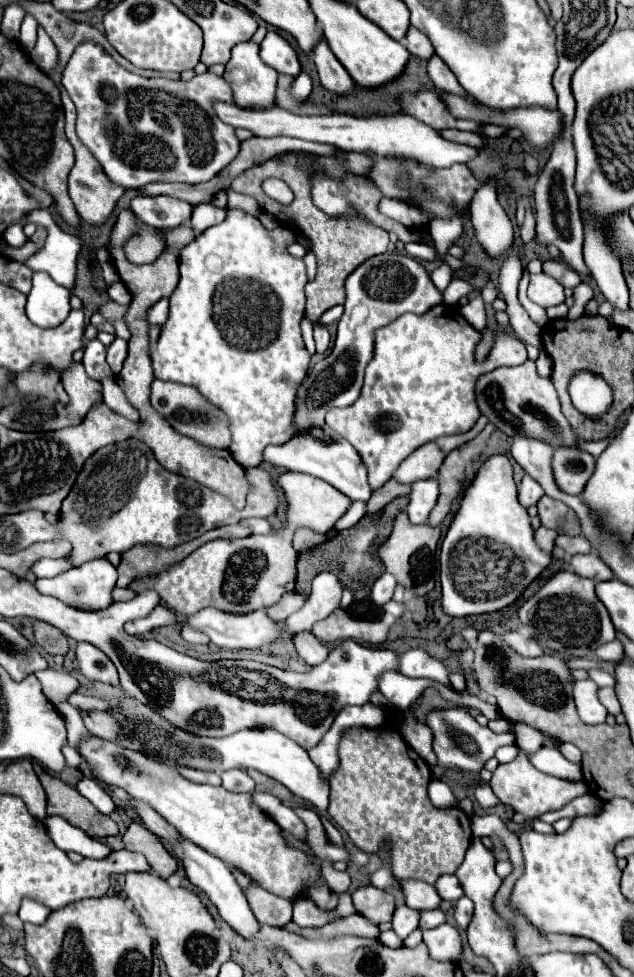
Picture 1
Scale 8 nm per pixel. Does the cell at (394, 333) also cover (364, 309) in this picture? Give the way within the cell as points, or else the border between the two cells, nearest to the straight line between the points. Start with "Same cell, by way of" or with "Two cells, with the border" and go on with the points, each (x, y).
Two cells, with the border (365, 379), (366, 367), (374, 356), (375, 332), (378, 329), (393, 323), (398, 317), (406, 313), (421, 315), (427, 313), (432, 307), (441, 305)

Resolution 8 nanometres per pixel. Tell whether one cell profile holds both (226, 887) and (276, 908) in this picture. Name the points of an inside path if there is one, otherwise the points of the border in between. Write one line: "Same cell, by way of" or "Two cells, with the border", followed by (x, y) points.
Two cells, with the border (244, 890), (250, 909), (252, 909), (254, 915), (256, 916), (256, 919), (261, 923), (261, 925)

